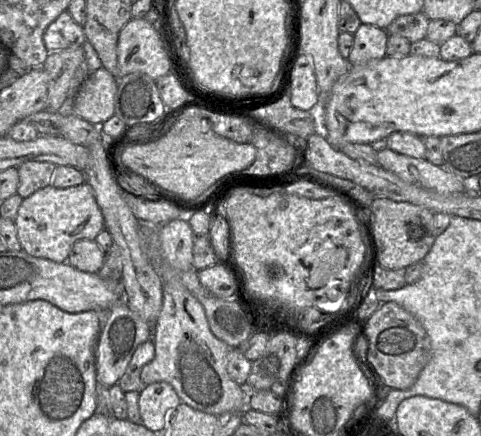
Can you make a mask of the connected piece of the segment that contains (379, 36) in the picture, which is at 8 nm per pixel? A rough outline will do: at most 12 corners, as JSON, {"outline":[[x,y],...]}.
{"outline":[[370,24],[353,34],[350,65],[386,56],[389,34]]}

